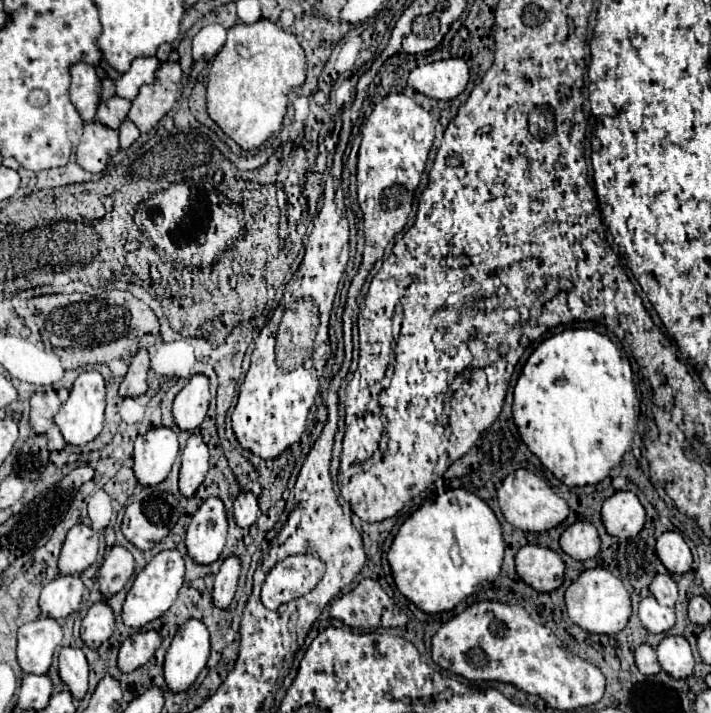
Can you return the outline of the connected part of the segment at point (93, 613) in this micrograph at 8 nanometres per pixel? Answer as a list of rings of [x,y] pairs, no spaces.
[[[97,602],[89,608],[87,616],[81,620],[81,640],[89,648],[99,648],[111,638],[115,630],[113,610],[105,602]]]

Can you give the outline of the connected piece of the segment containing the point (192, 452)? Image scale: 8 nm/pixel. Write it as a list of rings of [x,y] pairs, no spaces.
[[[191,436],[181,454],[181,472],[179,472],[179,492],[185,498],[193,498],[197,488],[203,484],[209,466],[209,450],[201,436]]]

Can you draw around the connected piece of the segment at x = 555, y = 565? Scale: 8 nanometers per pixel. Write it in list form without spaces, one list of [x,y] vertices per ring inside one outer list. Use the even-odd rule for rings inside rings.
[[[523,546],[515,556],[515,566],[519,578],[537,592],[553,592],[563,584],[565,564],[549,548]]]

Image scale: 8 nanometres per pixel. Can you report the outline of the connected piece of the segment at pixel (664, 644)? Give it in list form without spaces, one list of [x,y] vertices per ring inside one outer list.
[[[665,636],[655,648],[661,670],[673,678],[687,678],[693,672],[693,652],[683,636]]]

